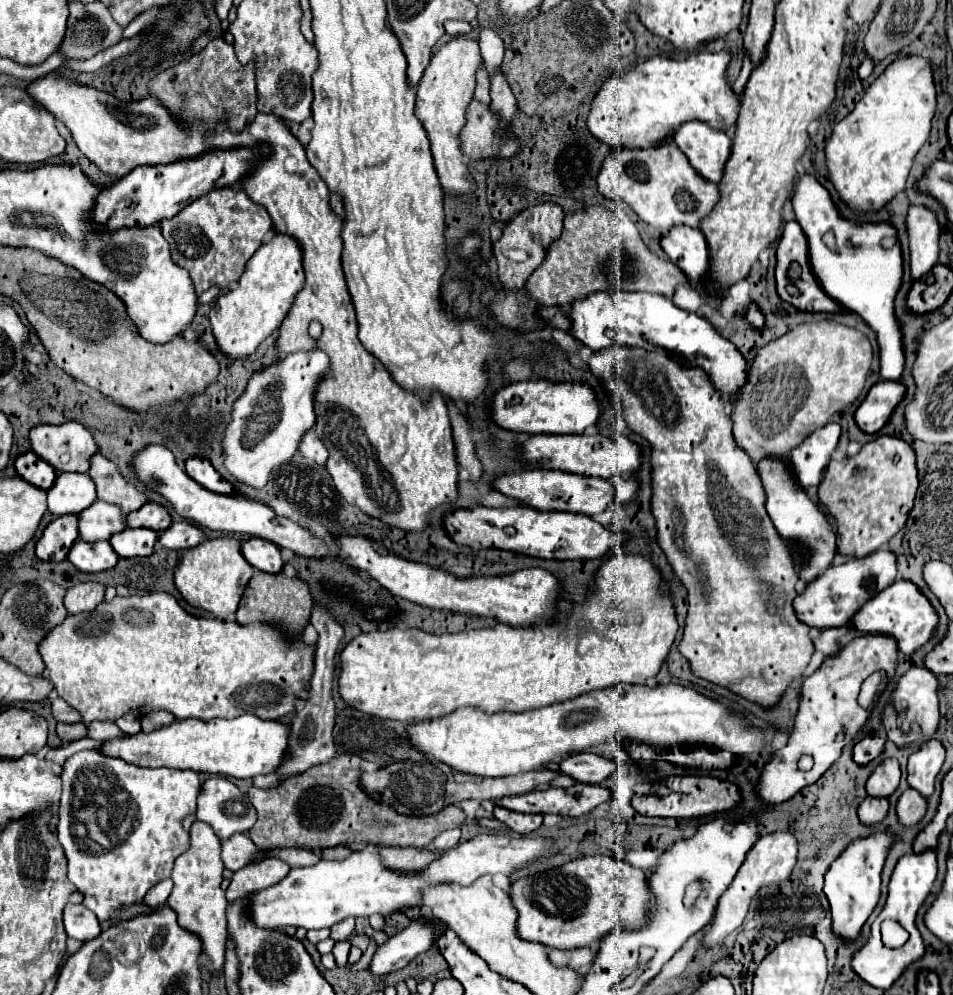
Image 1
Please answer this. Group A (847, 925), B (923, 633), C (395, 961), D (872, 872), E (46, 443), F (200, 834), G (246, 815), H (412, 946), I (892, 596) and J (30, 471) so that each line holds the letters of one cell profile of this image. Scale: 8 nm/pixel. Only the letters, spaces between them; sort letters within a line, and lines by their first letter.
A D
B I
C H
E
F
G
J

